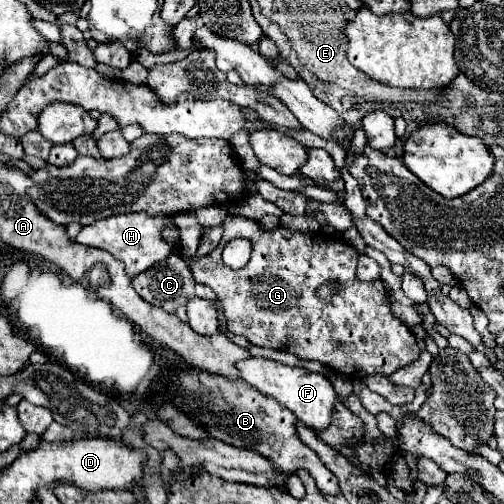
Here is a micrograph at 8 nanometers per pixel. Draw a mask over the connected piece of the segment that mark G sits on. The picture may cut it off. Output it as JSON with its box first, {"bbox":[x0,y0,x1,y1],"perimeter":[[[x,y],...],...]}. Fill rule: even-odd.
{"bbox":[188,215,420,381],"perimeter":[[[230,215],[224,219],[224,237],[220,245],[200,261],[190,259],[188,265],[196,283],[210,285],[216,297],[222,301],[228,319],[228,329],[234,335],[244,335],[250,343],[258,347],[288,351],[300,359],[316,359],[328,365],[333,372],[344,373],[352,381],[360,381],[362,377],[374,373],[390,375],[396,369],[410,365],[418,359],[420,349],[412,331],[392,315],[390,299],[382,281],[360,281],[356,277],[356,259],[358,251],[342,239],[332,239],[322,233],[290,231],[284,227],[264,231],[254,219]],[[238,237],[252,241],[252,257],[246,263],[246,267],[230,269],[222,261],[222,249],[230,239]],[[330,281],[342,283],[342,291],[336,293],[332,301],[320,301],[316,297],[316,289]]]}

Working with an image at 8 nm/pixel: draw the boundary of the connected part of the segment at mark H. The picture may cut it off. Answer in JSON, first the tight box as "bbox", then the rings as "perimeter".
{"bbox":[74,213,178,277],"perimeter":[[[148,213],[112,215],[108,219],[100,219],[100,221],[88,225],[88,227],[82,227],[82,231],[78,233],[78,237],[74,241],[82,243],[82,245],[90,245],[90,247],[110,251],[116,259],[124,261],[126,275],[136,277],[142,271],[146,271],[148,267],[152,267],[154,263],[160,263],[160,261],[168,259],[168,255],[178,249],[174,243],[166,241],[164,235],[162,235],[164,229],[172,229],[172,227],[176,227],[172,217],[154,217],[154,215],[148,215]]]}

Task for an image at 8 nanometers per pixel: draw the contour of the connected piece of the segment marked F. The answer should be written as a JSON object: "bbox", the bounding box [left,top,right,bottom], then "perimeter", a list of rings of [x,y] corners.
{"bbox":[236,357,338,431],"perimeter":[[[250,357],[246,361],[240,361],[240,365],[236,365],[242,373],[242,379],[256,387],[260,393],[274,397],[280,405],[284,405],[286,409],[290,409],[292,413],[296,413],[296,417],[300,421],[304,421],[310,429],[314,431],[324,431],[332,425],[332,413],[334,413],[334,403],[338,399],[332,383],[328,377],[320,375],[320,373],[310,373],[306,369],[300,367],[290,367],[278,361],[270,361],[270,359],[262,359],[262,357]]]}

